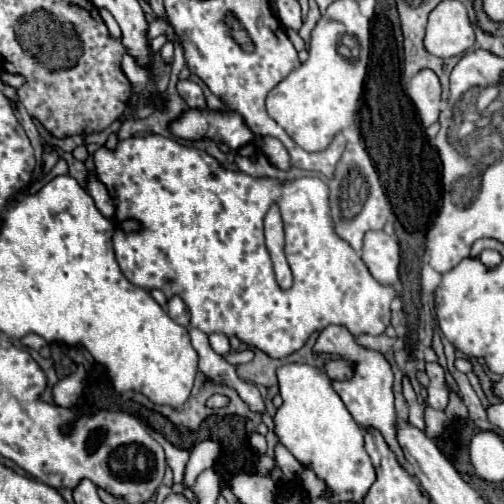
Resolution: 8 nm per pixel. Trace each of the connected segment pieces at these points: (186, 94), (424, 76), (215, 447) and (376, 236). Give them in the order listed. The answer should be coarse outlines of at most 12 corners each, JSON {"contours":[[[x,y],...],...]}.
{"contours":[[[192,80],[178,82],[178,94],[194,110],[208,110],[202,88]],[[430,68],[410,78],[424,128],[438,120],[442,86]],[[204,440],[192,448],[184,482],[194,484],[198,474],[212,468],[220,444]],[[366,232],[362,260],[378,282],[398,286],[400,246]]]}

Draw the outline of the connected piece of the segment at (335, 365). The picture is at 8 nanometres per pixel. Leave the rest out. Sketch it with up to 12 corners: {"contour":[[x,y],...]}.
{"contour":[[330,360],[330,378],[350,378],[352,366],[344,360]]}

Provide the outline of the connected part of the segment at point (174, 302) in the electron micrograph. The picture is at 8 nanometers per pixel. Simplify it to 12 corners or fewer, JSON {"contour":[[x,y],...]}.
{"contour":[[180,296],[168,298],[168,316],[188,326],[188,308]]}

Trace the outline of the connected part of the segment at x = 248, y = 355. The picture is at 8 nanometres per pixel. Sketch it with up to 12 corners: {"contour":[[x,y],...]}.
{"contour":[[252,348],[224,356],[230,364],[246,364],[254,358]]}

